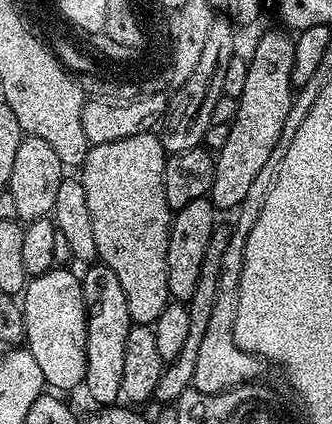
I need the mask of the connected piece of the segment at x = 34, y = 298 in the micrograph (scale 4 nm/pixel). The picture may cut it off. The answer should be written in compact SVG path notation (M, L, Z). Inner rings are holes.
M52 268L44 274L34 275L21 295L26 349L41 367L44 383L55 392L82 387L85 376L87 309L83 283L78 273L67 269L71 268Z

